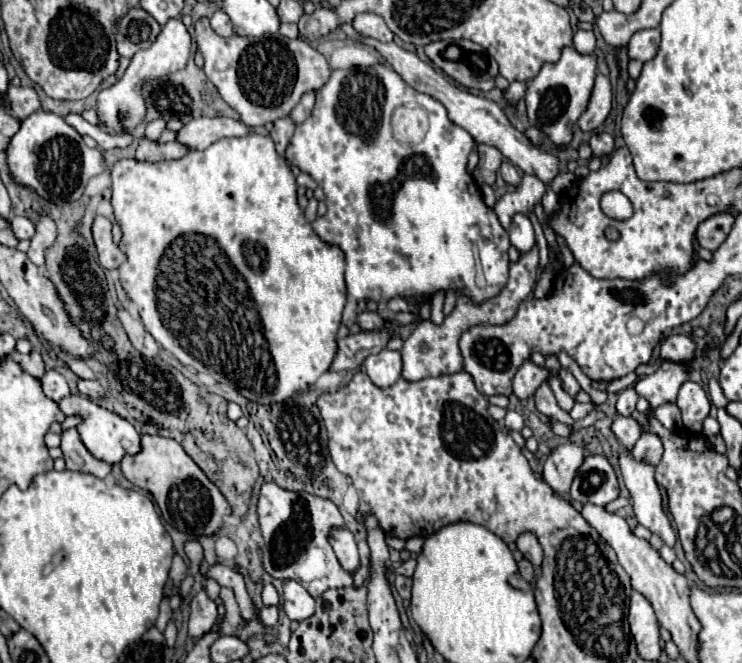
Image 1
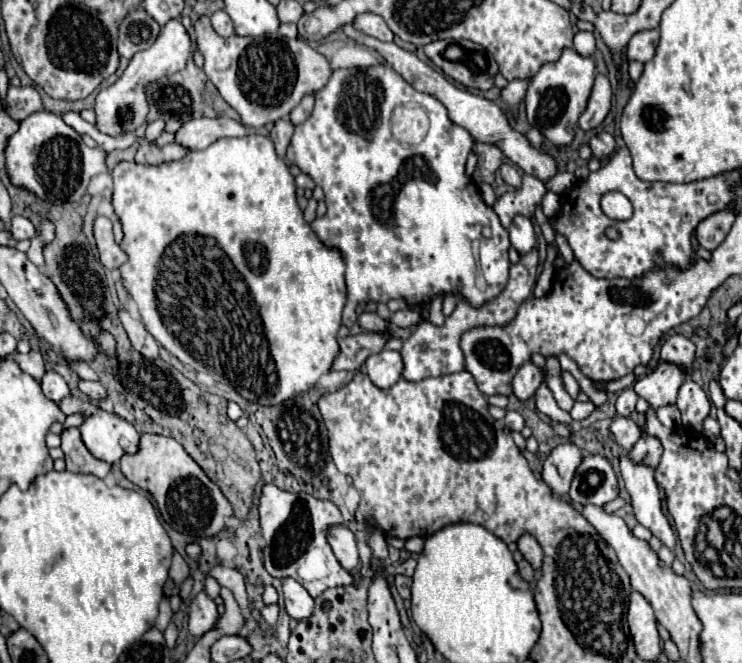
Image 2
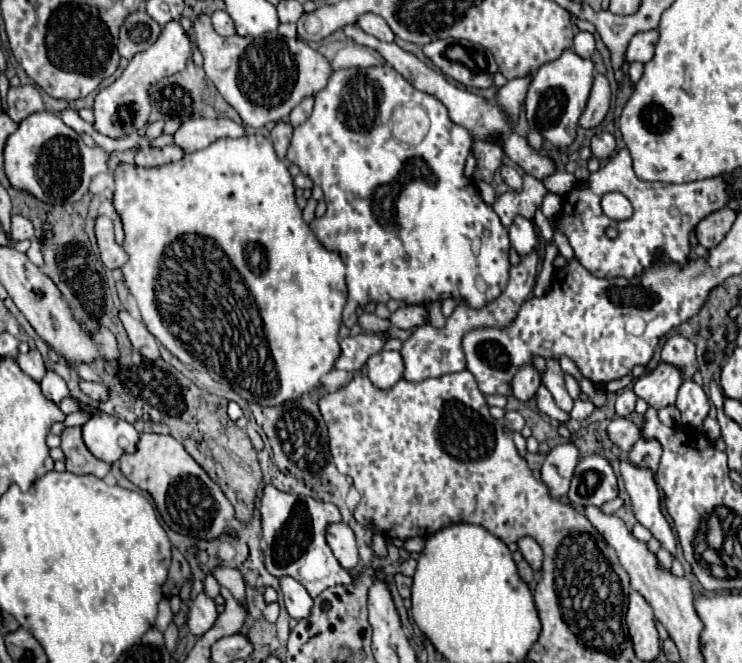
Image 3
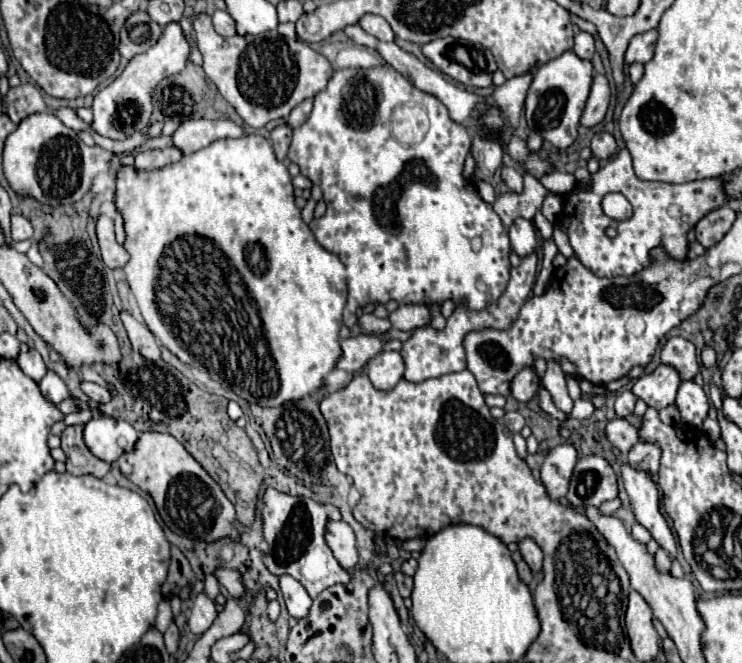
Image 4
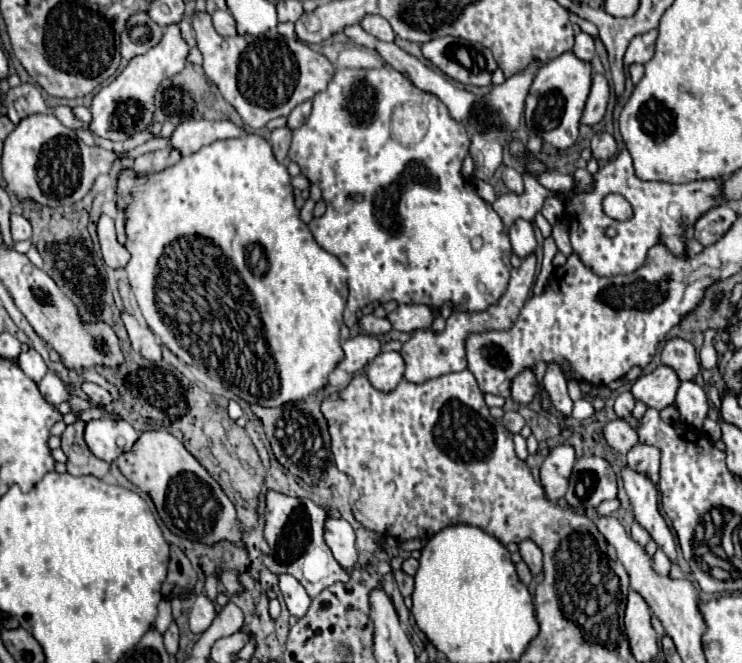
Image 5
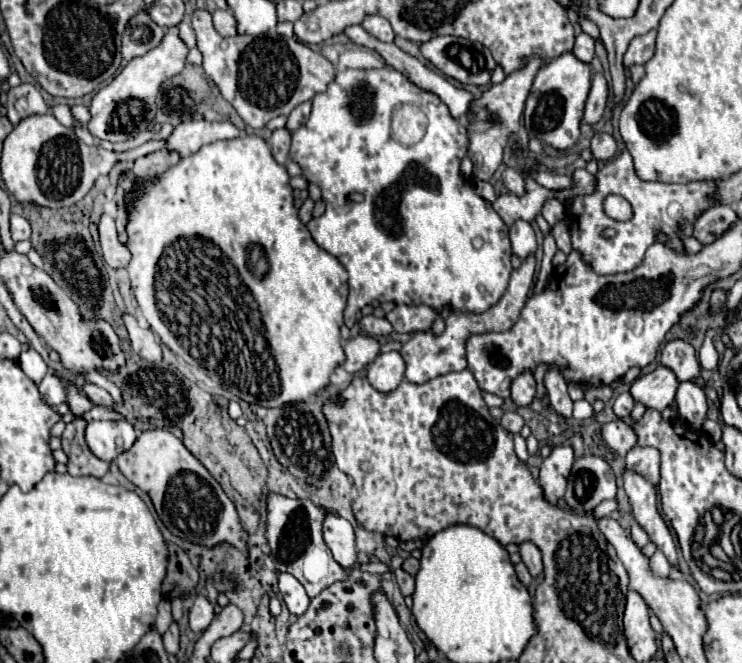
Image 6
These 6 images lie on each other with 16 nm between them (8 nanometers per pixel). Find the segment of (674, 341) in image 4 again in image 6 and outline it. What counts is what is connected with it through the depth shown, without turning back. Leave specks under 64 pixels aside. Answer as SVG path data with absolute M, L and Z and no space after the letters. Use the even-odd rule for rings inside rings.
M682 340L668 342L662 350L660 362L662 362L662 366L670 368L676 374L678 382L694 380L700 376L700 366L698 366L694 348Z

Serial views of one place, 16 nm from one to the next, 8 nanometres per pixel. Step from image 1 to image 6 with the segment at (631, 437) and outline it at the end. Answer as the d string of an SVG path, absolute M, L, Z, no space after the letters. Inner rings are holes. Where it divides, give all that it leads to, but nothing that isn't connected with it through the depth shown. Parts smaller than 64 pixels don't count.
M614 420L610 424L604 424L602 426L602 440L618 456L626 456L626 452L636 446L634 430L626 422L622 422L622 420Z

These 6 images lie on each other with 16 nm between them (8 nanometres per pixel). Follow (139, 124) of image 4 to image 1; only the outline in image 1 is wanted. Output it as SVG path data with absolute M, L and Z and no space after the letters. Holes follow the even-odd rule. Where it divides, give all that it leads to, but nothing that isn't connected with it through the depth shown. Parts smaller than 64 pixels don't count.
M172 18L158 34L156 42L146 48L146 50L140 50L134 54L130 66L126 68L124 76L112 84L110 88L102 90L96 98L96 114L98 114L98 128L104 130L106 134L122 134L122 132L134 132L146 118L146 100L142 96L142 86L148 82L148 80L156 80L156 78L162 78L166 74L172 74L172 72L178 72L186 66L188 58L192 54L192 38L186 30L186 26L180 22L180 18Z

